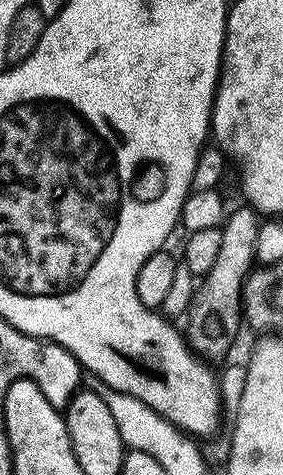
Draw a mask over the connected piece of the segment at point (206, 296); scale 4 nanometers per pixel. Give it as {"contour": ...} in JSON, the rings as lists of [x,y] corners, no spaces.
{"contour":[[[242,205],[238,212],[231,214],[226,219],[221,228],[222,241],[220,247],[220,257],[216,259],[216,265],[212,267],[212,273],[208,273],[201,280],[194,296],[192,308],[189,310],[188,322],[190,321],[190,335],[188,331],[188,342],[190,350],[195,355],[207,360],[222,359],[230,351],[230,343],[226,339],[234,339],[244,331],[244,292],[246,290],[246,280],[255,270],[258,254],[256,253],[256,243],[260,241],[260,231],[263,220],[259,212],[249,205]]]}

